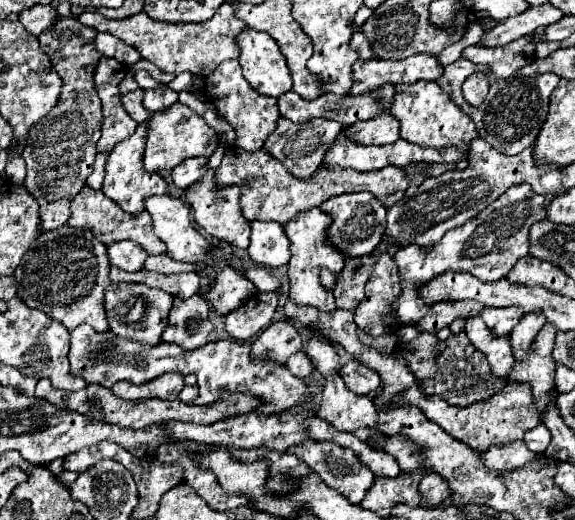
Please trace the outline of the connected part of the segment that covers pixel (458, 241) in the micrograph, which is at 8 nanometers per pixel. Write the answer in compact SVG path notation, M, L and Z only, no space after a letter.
M513 186L497 202L491 202L481 214L471 218L465 226L449 230L441 242L433 248L421 248L421 246L403 246L395 254L395 264L399 268L399 282L401 282L401 294L399 300L391 304L395 318L401 324L417 324L429 310L431 304L427 304L421 298L421 286L433 280L439 274L445 272L469 272L481 282L497 282L505 278L505 274L515 266L519 258L527 254L527 234L529 226L545 218L545 206L553 198L541 198L539 194L533 194L529 186Z

